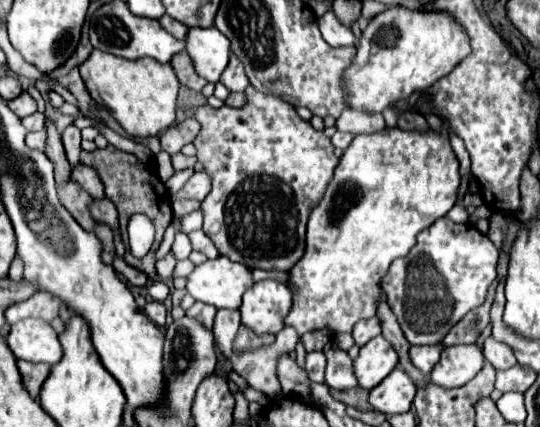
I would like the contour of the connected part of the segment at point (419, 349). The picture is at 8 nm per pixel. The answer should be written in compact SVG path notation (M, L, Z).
M423 344L423 346L411 346L409 354L413 364L423 372L429 374L433 370L433 366L439 362L439 356L443 352L443 344Z

